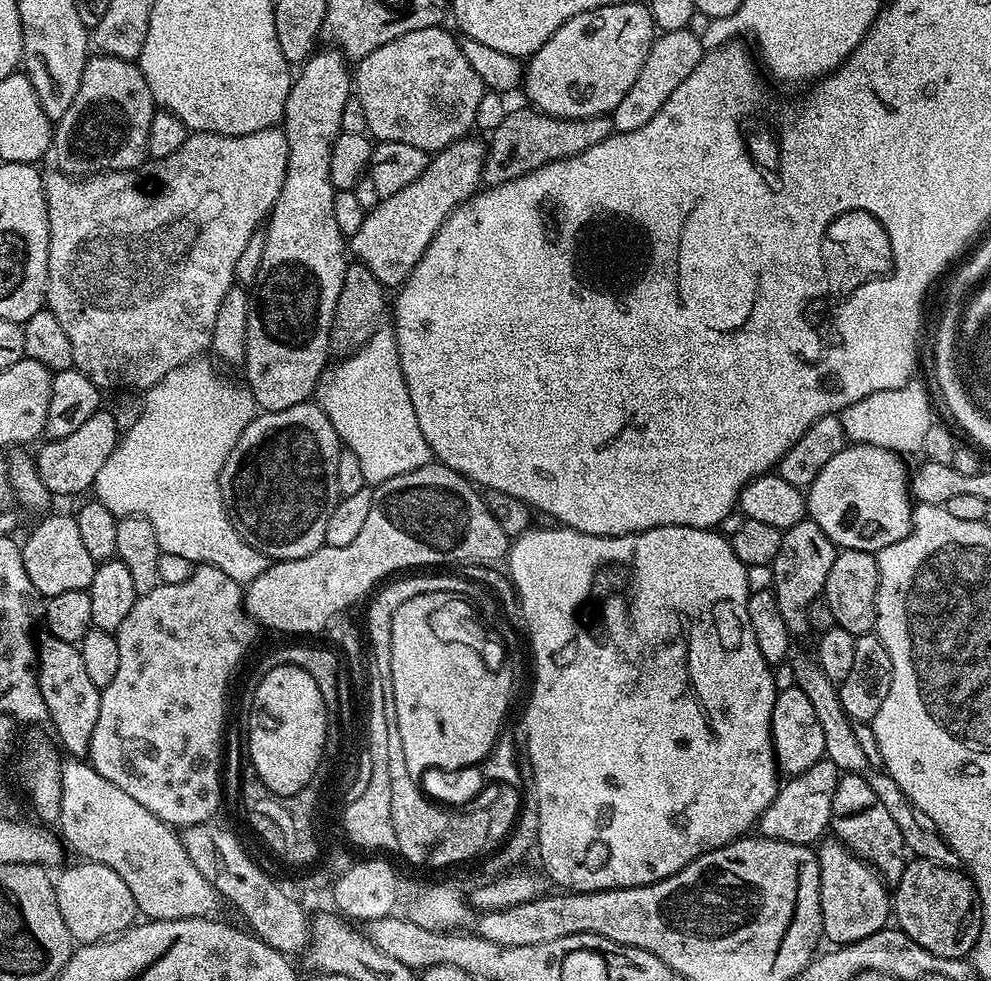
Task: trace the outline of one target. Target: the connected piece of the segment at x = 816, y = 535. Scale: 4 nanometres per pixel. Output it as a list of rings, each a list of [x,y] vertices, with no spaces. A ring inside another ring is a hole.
[[[811,518],[783,529],[783,534],[782,546],[778,546],[778,554],[770,565],[770,587],[778,598],[778,610],[782,610],[782,618],[786,618],[788,631],[793,637],[800,638],[803,632],[809,631],[808,607],[810,602],[823,597],[826,574],[830,574],[830,566],[834,566],[838,549],[830,542],[830,538],[826,538],[822,526],[818,526]]]

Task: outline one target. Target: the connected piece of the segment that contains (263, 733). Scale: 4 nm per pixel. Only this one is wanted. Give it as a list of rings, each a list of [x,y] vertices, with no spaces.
[[[279,664],[269,667],[268,673],[256,684],[252,692],[252,709],[248,712],[248,756],[250,767],[268,787],[273,796],[287,797],[298,793],[314,778],[323,758],[328,734],[326,703],[313,678],[298,666]]]

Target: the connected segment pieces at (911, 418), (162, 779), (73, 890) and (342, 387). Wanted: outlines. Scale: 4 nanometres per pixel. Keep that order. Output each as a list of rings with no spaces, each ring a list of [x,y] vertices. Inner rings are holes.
[[[909,382],[894,390],[870,394],[845,408],[839,413],[845,437],[854,444],[869,444],[901,454],[917,453],[922,446],[926,430],[930,430],[934,422],[934,416],[932,400],[928,397],[927,390],[916,383]]]
[[[198,564],[193,567],[190,578],[186,582],[159,584],[150,594],[137,596],[134,606],[130,606],[130,614],[122,621],[122,626],[115,632],[118,642],[118,671],[114,673],[110,686],[102,689],[100,694],[100,709],[98,722],[94,726],[94,734],[90,738],[87,759],[92,768],[102,778],[114,782],[114,786],[122,786],[130,798],[142,802],[150,814],[171,824],[177,829],[189,828],[192,824],[206,824],[220,808],[220,743],[224,740],[224,699],[228,696],[228,679],[232,671],[240,664],[240,659],[248,652],[248,647],[256,640],[258,625],[244,609],[244,588],[230,574],[222,574],[209,564]]]
[[[76,862],[59,877],[55,877],[56,901],[62,914],[62,922],[66,922],[66,930],[70,930],[73,941],[80,944],[96,944],[100,940],[111,940],[137,923],[138,913],[134,894],[130,894],[130,886],[110,870],[110,866],[91,862]]]
[[[381,326],[364,348],[359,348],[351,356],[337,359],[335,362],[336,365],[333,363],[321,375],[318,403],[340,436],[341,445],[358,458],[359,464],[362,465],[365,485],[381,484],[390,478],[398,478],[398,474],[418,470],[423,464],[429,463],[433,454],[428,449],[426,438],[422,438],[422,429],[418,426],[418,417],[414,415],[414,405],[410,403],[410,394],[406,390],[406,378],[402,378],[395,331],[391,327]]]

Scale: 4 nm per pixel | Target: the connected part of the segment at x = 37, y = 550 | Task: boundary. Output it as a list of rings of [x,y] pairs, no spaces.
[[[45,515],[40,525],[22,540],[20,553],[26,566],[26,574],[30,574],[30,582],[34,582],[37,593],[41,597],[67,594],[70,590],[87,592],[94,582],[94,570],[98,563],[85,549],[78,531],[75,515]]]

